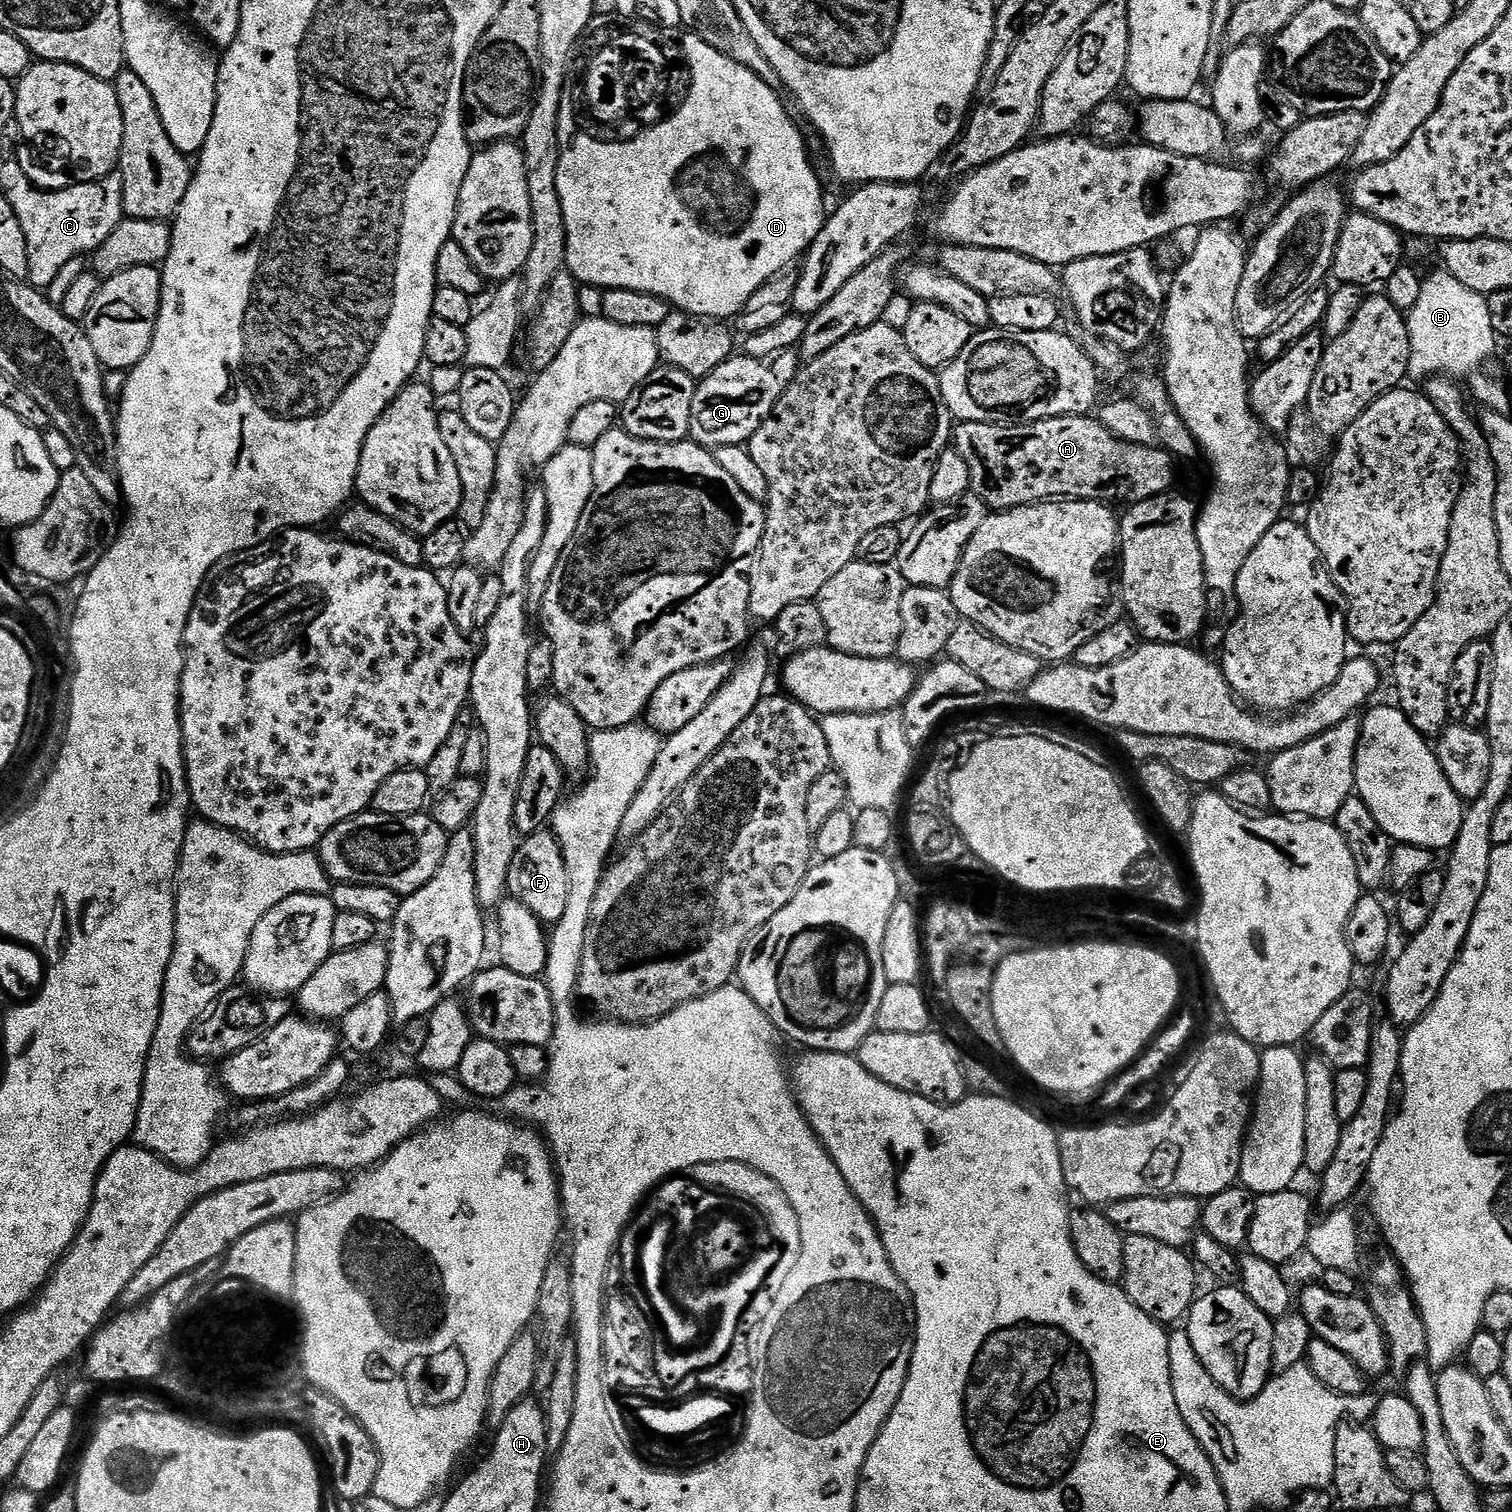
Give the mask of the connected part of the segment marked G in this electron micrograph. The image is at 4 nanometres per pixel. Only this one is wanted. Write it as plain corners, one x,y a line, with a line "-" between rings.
795,351
781,352
771,360
759,360
743,354
733,354
696,385
694,406
690,409
689,437
703,448
715,450
722,446
747,445
762,422
774,410
778,398
802,367

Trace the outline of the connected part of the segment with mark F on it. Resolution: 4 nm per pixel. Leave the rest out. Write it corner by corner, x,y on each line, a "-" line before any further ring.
552,831
535,832
517,843
514,862
510,862
507,895
522,902
522,906
526,906
526,910
534,913
536,919
545,926
554,926
562,918
568,897
568,875
560,843

